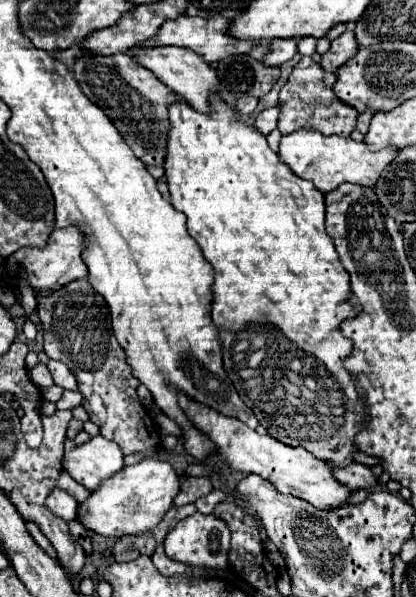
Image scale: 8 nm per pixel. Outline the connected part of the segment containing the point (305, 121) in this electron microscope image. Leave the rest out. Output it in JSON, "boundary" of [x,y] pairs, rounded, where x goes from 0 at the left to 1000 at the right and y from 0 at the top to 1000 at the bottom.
{"boundary":[[[731,92],[721,106],[702,116],[688,142],[673,152],[673,176],[678,189],[668,199],[668,216],[692,226],[702,219],[721,216],[750,216],[769,219],[774,226],[817,226],[837,229],[846,216],[856,213],[856,196],[861,186],[846,176],[827,176],[798,152],[808,139],[808,122],[788,122],[760,106],[750,95]]]}

